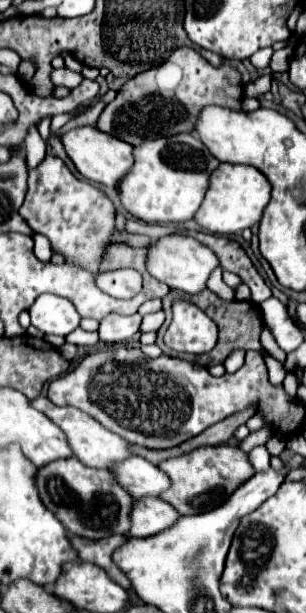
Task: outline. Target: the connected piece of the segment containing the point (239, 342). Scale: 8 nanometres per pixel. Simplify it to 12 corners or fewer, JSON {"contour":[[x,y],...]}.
{"contour":[[211,290],[201,308],[219,326],[217,346],[197,356],[223,364],[233,350],[265,352],[263,314],[253,302],[223,302]]}

